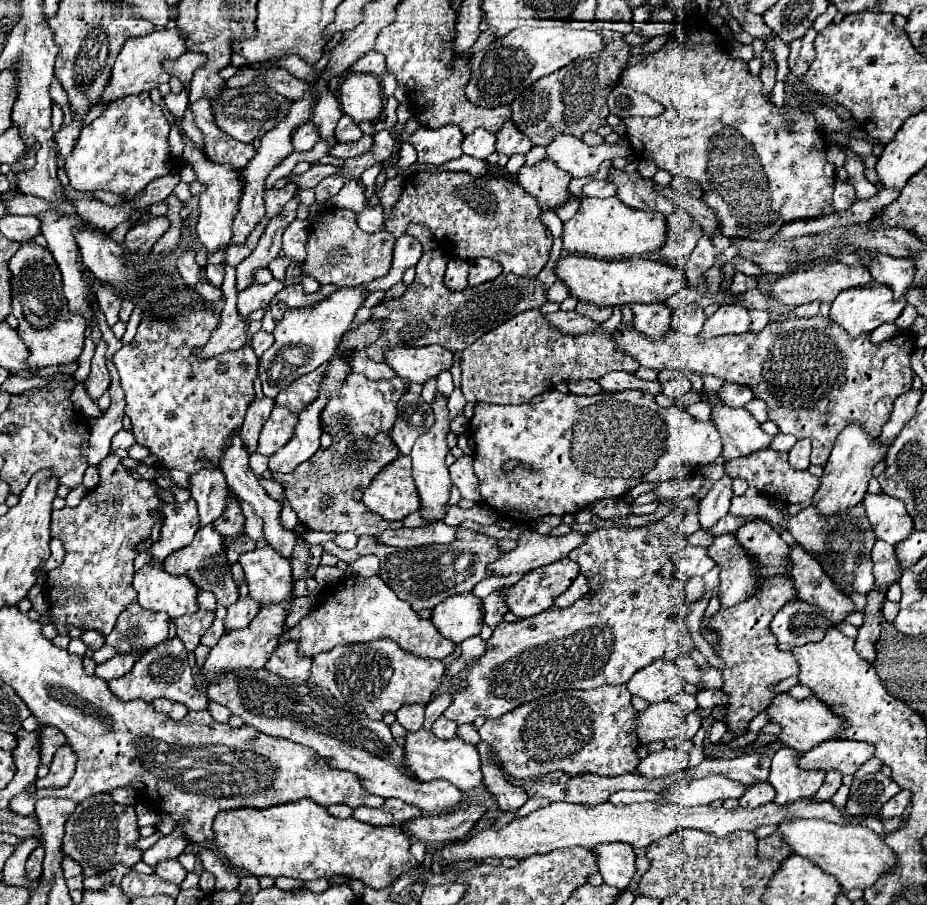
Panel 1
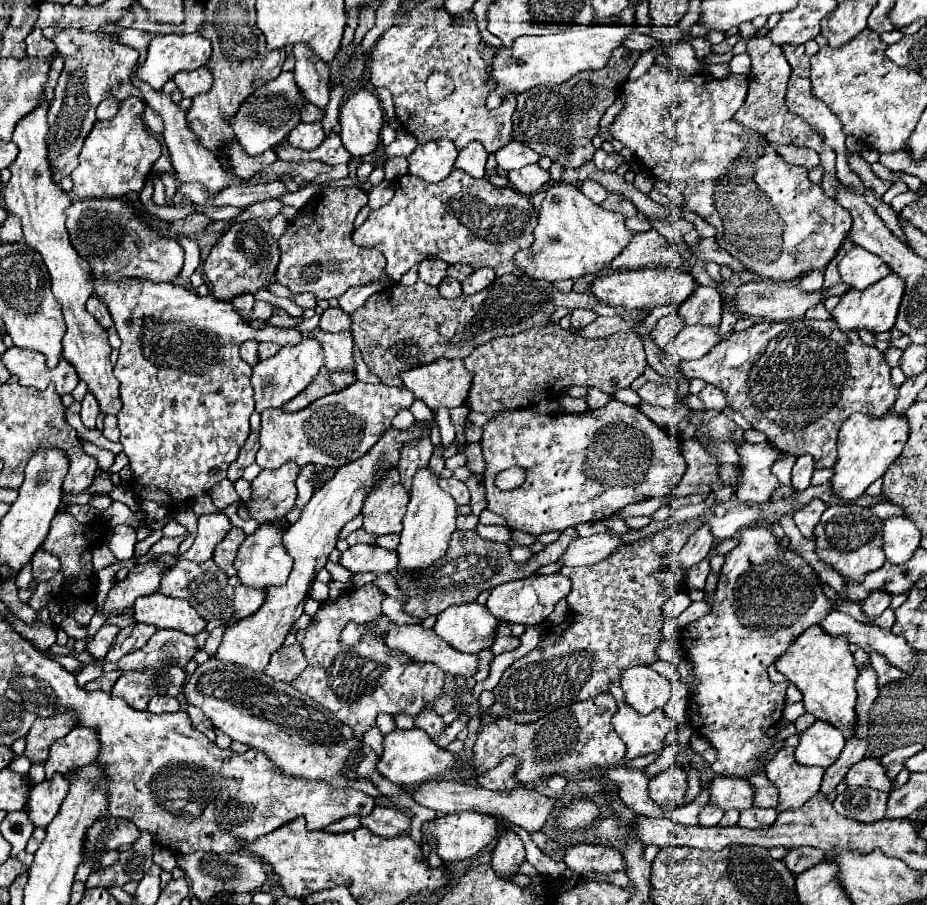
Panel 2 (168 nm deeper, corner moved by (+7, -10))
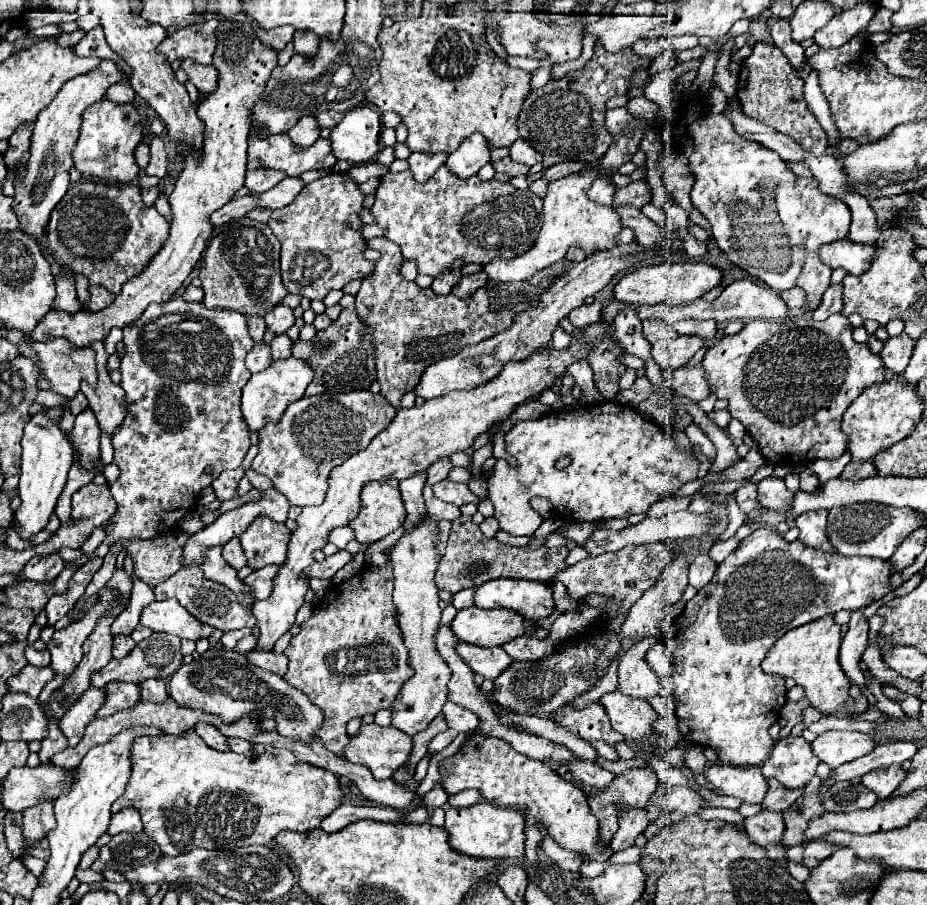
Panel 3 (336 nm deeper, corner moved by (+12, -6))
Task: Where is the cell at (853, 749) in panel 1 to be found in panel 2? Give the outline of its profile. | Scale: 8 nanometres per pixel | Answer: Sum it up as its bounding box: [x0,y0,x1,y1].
[845,759,895,793]

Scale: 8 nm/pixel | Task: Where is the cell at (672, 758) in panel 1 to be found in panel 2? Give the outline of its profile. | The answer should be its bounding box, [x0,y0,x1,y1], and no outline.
[649,765,689,807]

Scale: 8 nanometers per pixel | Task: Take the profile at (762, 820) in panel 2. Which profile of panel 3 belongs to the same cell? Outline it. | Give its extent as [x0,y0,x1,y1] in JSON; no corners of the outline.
[744,811,786,867]

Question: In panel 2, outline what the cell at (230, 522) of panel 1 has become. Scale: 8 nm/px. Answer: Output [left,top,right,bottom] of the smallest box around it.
[213,527,245,577]

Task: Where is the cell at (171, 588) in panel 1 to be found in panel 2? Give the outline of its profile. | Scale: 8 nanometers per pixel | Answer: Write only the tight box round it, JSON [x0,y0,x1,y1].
[133,593,207,635]

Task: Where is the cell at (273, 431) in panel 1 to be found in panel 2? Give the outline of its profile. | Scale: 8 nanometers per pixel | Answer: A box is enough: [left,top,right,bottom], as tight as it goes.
[257,381,413,483]

